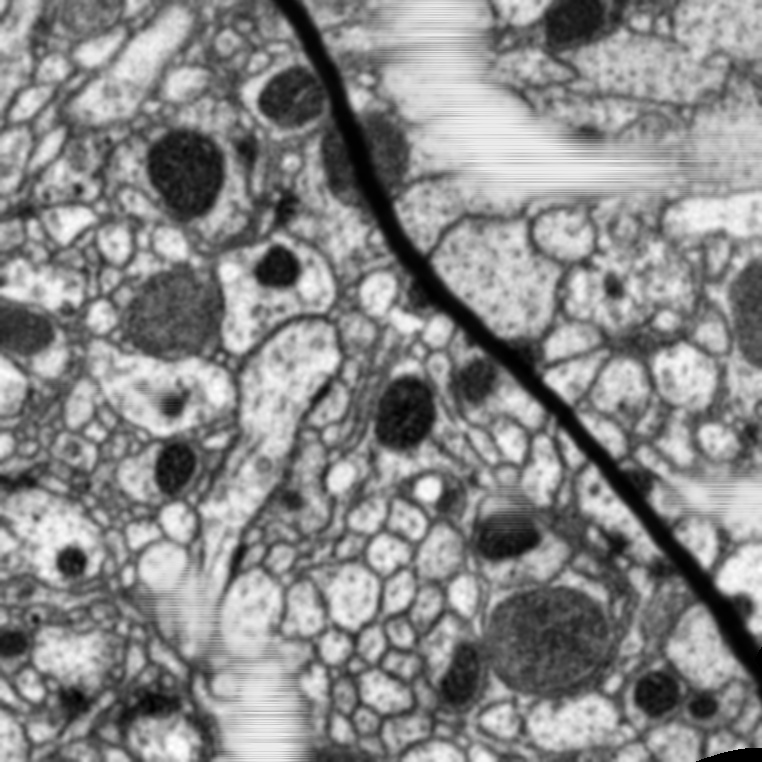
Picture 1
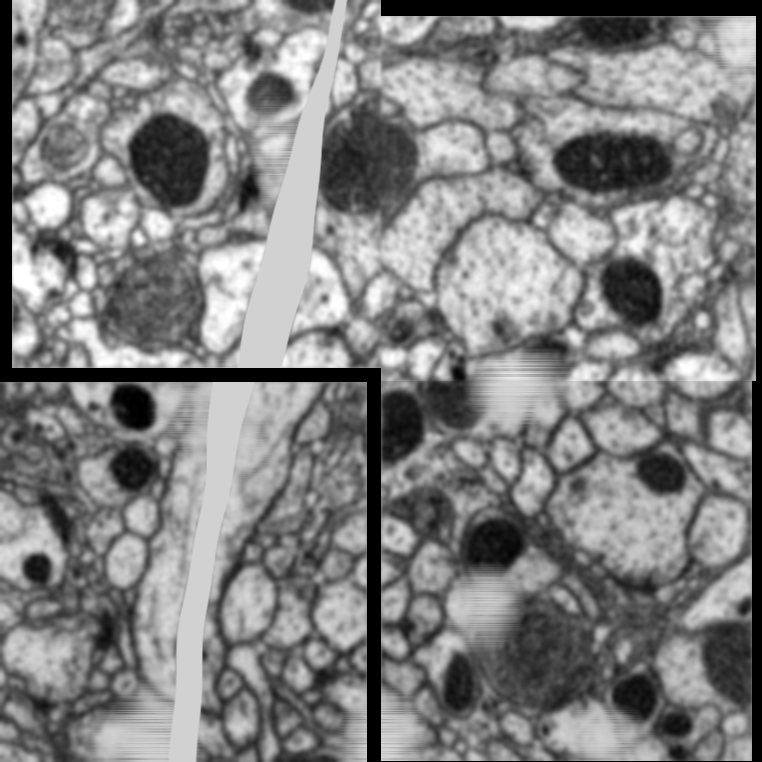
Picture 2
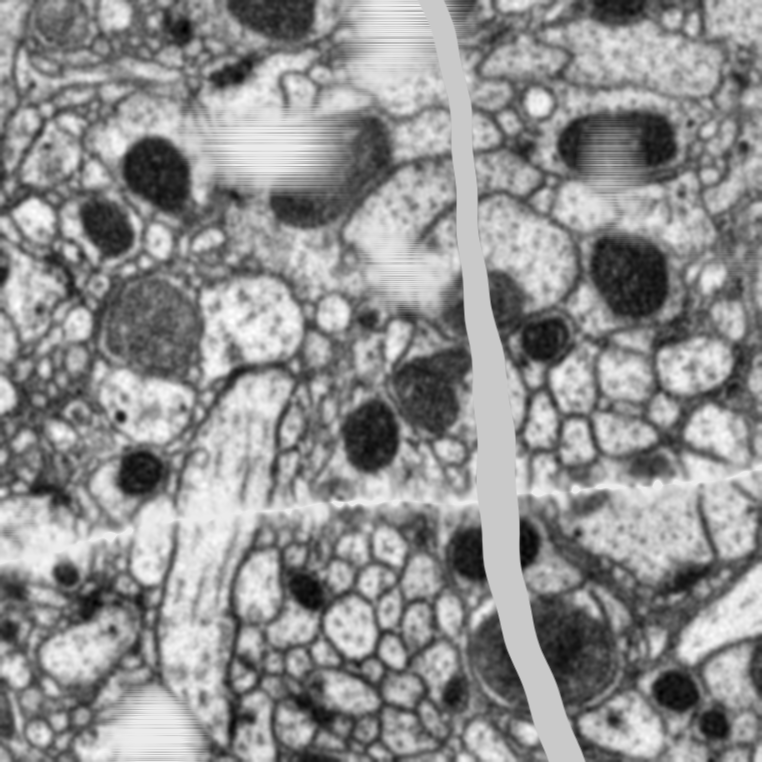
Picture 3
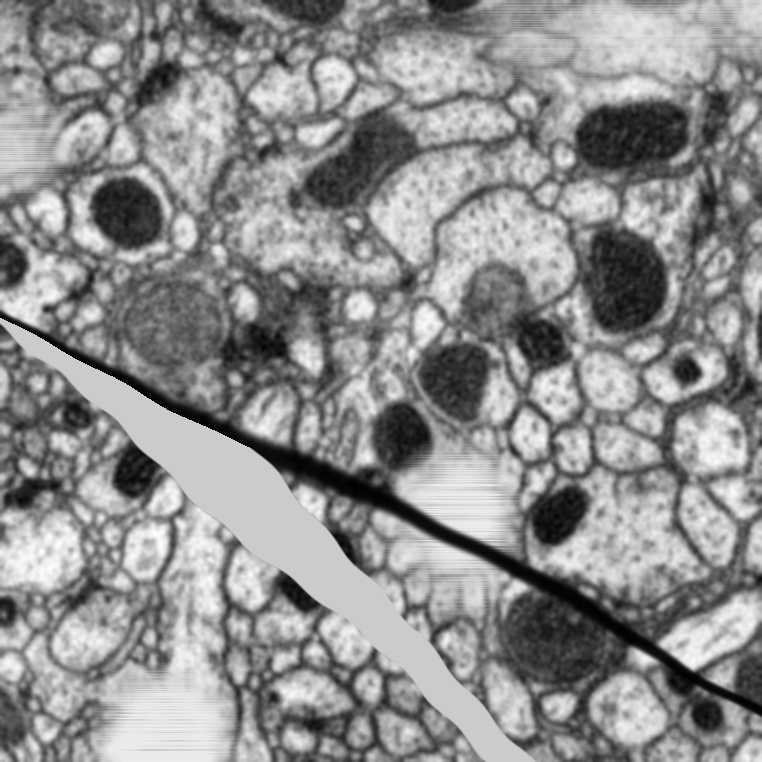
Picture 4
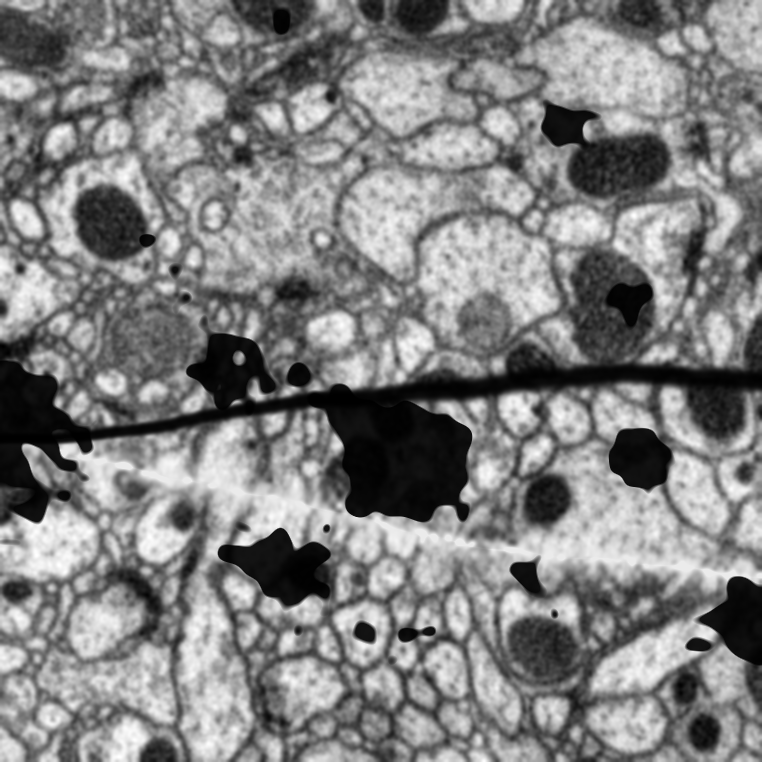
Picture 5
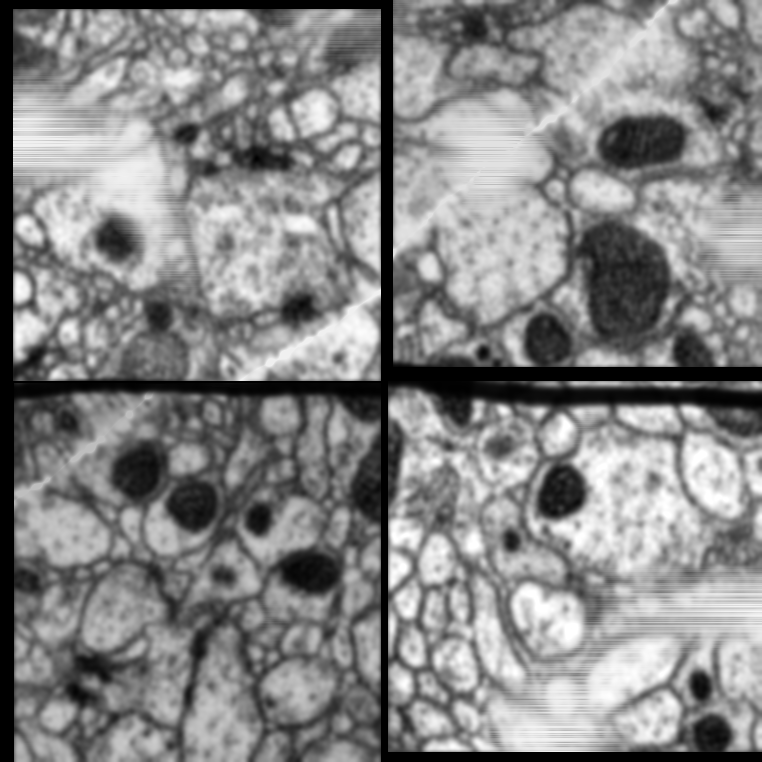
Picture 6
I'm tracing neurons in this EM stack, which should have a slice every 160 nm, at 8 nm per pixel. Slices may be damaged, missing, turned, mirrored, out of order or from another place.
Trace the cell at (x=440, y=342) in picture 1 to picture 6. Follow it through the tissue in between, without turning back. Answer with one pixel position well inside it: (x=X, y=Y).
(x=437, y=330)

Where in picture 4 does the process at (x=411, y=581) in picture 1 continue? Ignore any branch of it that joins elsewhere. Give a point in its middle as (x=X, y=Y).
(x=418, y=586)

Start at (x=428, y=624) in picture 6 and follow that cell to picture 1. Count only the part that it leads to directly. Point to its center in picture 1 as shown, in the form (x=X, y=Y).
(x=429, y=603)

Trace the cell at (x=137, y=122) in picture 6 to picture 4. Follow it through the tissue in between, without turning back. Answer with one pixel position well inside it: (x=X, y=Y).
(x=124, y=146)

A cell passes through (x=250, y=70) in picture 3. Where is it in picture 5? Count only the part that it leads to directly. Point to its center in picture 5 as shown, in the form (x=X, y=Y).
(x=273, y=114)

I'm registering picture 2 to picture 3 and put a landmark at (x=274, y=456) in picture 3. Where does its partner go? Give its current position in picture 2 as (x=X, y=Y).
(x=289, y=455)

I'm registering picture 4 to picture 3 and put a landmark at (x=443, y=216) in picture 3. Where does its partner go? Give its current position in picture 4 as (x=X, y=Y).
(x=471, y=206)

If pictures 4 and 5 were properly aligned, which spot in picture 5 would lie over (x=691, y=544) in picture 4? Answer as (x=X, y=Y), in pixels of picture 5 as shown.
(x=684, y=515)

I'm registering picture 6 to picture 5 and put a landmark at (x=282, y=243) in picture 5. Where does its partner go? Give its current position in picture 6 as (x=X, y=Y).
(x=294, y=262)

